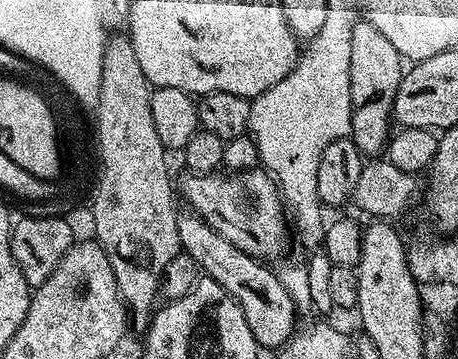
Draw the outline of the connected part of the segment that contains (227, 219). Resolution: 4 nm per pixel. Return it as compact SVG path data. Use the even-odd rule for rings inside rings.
M264 168L218 171L206 177L185 175L181 181L181 193L185 196L184 204L200 215L215 232L223 235L227 243L235 243L239 251L266 263L286 256L291 225L277 183Z

